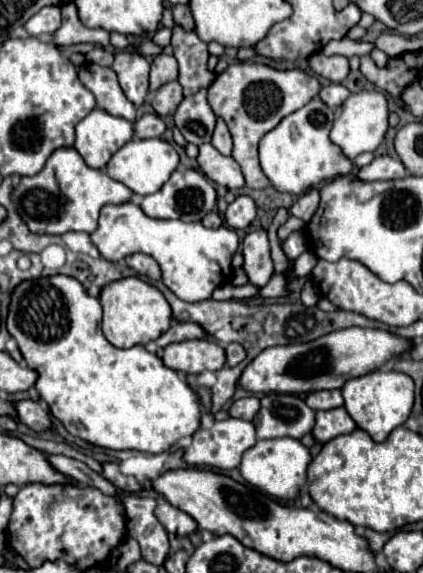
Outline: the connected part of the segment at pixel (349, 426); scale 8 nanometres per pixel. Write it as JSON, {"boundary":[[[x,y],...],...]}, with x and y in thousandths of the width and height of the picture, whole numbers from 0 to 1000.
{"boundary":[[[794,710],[780,717],[747,717],[747,742],[738,759],[747,763],[747,770],[771,773],[799,759],[818,759],[832,756],[842,749],[837,731],[818,721],[813,710]]]}

